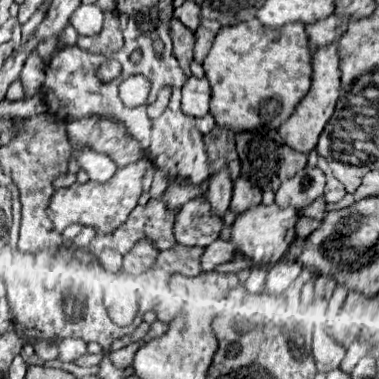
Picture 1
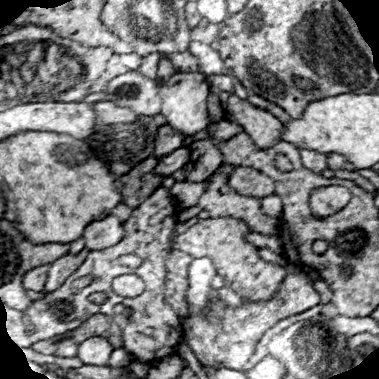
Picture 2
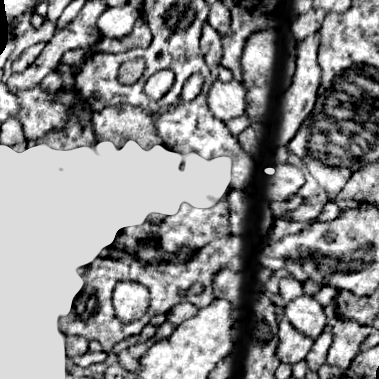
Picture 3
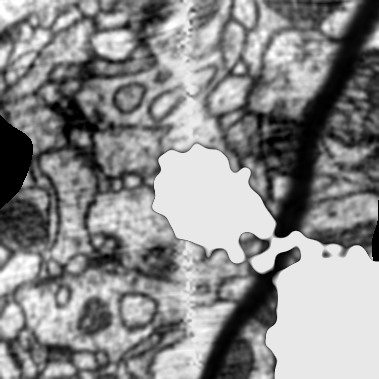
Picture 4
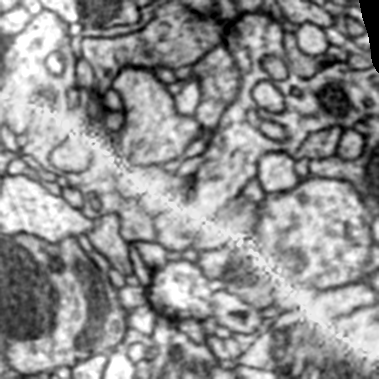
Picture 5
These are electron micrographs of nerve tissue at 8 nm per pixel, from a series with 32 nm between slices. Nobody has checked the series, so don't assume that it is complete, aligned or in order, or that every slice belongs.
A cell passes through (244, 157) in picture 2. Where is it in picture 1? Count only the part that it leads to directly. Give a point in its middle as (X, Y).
(76, 309)

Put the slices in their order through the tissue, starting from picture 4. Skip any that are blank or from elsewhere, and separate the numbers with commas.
4, 3, 5, 1, 2

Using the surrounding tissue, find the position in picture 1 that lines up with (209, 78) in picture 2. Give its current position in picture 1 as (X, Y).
(265, 269)

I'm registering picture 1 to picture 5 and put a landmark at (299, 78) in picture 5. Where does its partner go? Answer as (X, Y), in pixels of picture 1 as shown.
(121, 49)

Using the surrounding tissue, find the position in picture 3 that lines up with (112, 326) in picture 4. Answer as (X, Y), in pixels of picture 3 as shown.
(105, 315)

